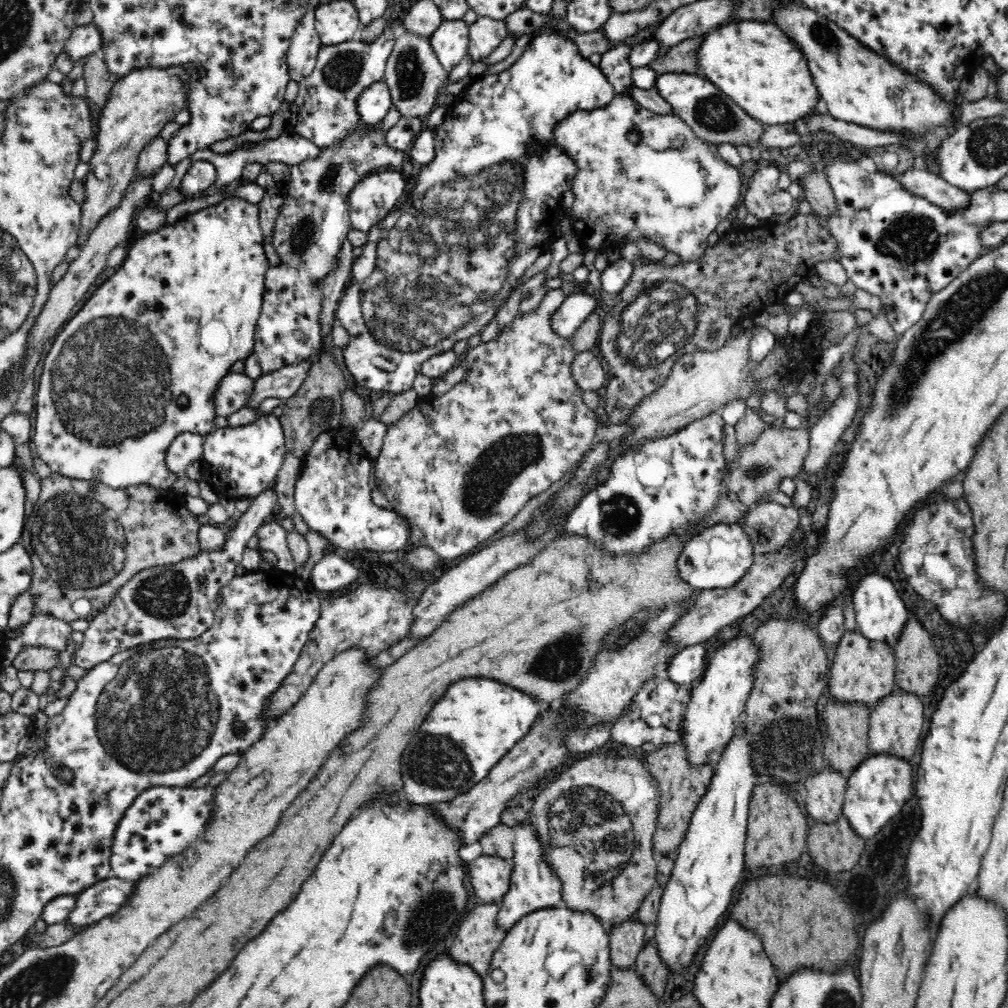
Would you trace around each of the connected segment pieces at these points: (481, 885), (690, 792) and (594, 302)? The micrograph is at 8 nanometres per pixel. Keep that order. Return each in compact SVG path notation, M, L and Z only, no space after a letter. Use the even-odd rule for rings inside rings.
M480 855L468 862L468 882L474 894L486 903L498 903L509 887L512 870L510 860Z
M680 737L678 740L658 745L652 752L644 755L648 770L654 775L660 789L660 806L656 820L655 833L653 836L654 849L664 853L670 853L676 857L676 850L683 841L686 827L688 826L690 815L699 803L700 797L707 791L708 783L711 776L715 772L714 766L710 763L690 763L688 761L688 749L684 746L684 739Z
M578 293L564 297L560 306L552 313L551 329L556 336L569 339L581 322L601 301L596 293Z

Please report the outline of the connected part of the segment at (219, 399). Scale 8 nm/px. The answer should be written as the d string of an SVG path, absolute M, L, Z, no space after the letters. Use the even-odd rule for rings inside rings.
M231 372L218 384L216 392L216 416L229 417L237 410L246 407L254 394L256 381L245 373Z

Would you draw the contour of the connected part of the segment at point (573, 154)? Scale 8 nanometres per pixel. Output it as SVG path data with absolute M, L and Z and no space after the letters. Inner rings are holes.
M615 94L614 100L605 105L604 108L596 108L592 111L572 112L566 116L562 122L556 124L551 132L553 141L558 148L562 148L572 159L576 165L576 172L572 179L571 191L574 193L575 199L570 209L572 216L573 232L584 244L585 250L595 250L597 252L604 251L608 253L608 248L619 249L625 241L626 235L631 234L633 240L637 240L639 236L647 236L652 240L659 242L668 249L668 252L674 252L680 255L684 261L696 260L704 254L704 250L708 247L706 237L710 232L716 230L716 226L722 222L734 210L734 206L740 202L740 188L742 188L742 179L738 173L737 167L726 162L718 152L718 145L708 142L694 134L694 131L677 115L656 115L646 108L643 108L639 102L636 102L629 94Z

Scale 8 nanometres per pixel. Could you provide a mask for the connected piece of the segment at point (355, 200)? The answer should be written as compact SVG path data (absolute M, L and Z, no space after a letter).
M383 168L366 174L354 187L348 198L351 228L367 233L374 224L378 225L383 218L386 218L396 208L398 200L402 198L402 194L406 190L406 183L401 169Z

